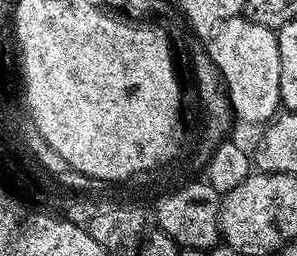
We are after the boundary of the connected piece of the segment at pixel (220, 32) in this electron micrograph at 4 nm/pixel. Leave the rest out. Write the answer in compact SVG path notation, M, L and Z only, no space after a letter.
M245 17L230 19L214 32L208 50L220 69L235 116L246 123L265 125L279 114L280 45L275 28L265 27Z

